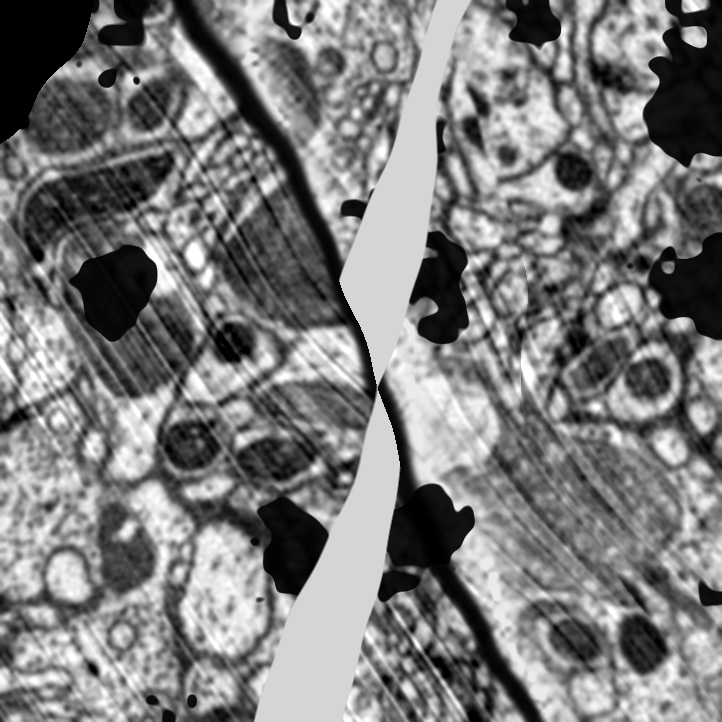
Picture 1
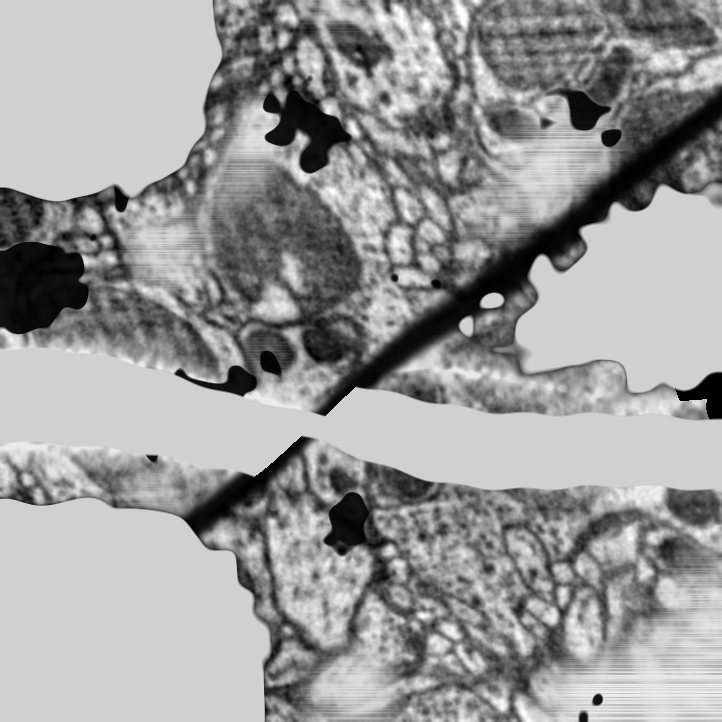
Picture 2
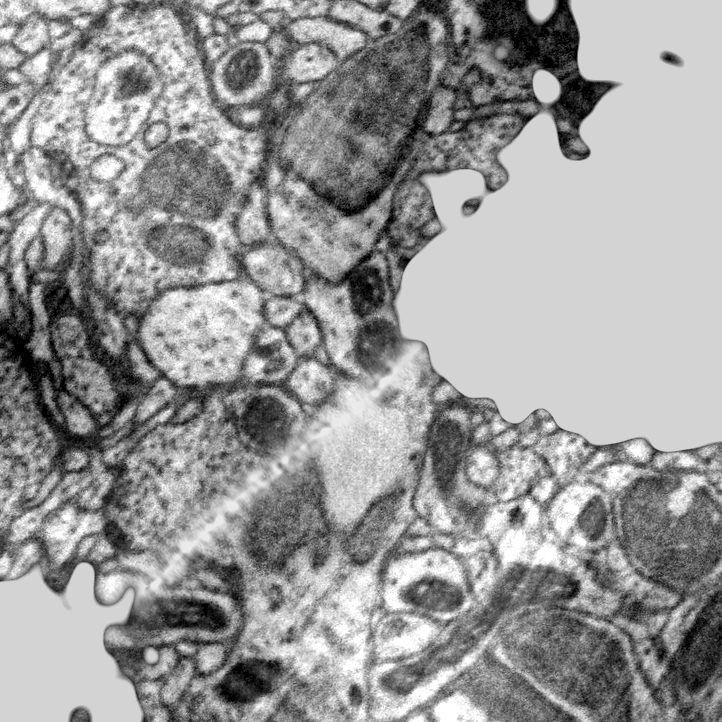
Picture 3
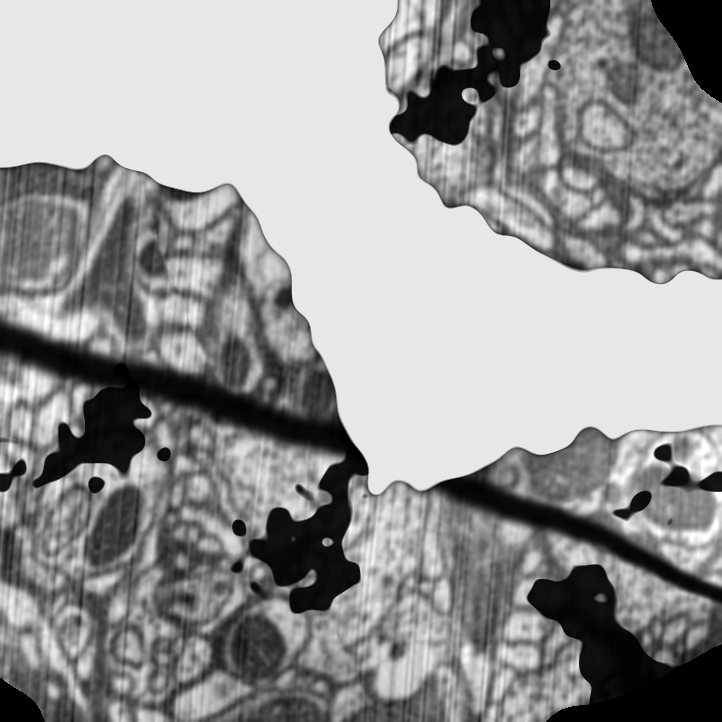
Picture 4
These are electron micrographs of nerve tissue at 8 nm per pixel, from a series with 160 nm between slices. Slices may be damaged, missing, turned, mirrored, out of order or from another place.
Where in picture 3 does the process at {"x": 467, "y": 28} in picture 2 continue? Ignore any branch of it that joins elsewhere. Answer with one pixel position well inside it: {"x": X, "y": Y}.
{"x": 676, "y": 458}

